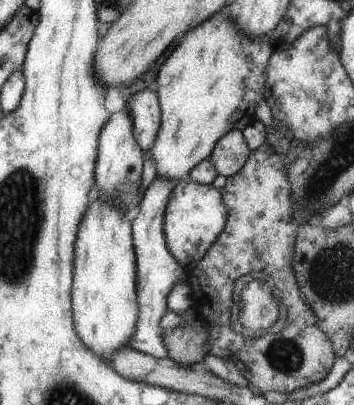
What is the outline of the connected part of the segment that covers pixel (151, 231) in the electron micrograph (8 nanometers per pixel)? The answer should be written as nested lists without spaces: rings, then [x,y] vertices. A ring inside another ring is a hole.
[[[155,178],[145,190],[145,196],[141,202],[141,212],[134,219],[134,245],[138,245],[138,305],[142,305],[142,321],[138,321],[138,333],[134,333],[134,341],[130,341],[129,347],[132,350],[163,360],[169,358],[168,347],[165,346],[164,341],[165,329],[160,327],[160,321],[168,309],[166,297],[170,295],[170,291],[176,283],[187,281],[188,277],[188,271],[181,266],[181,263],[173,257],[172,251],[169,250],[164,231],[165,210],[169,206],[169,198],[178,183],[179,181]]]

